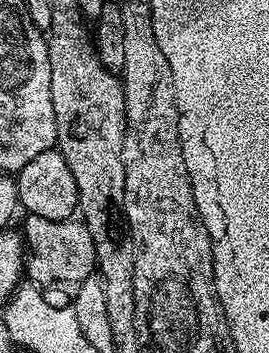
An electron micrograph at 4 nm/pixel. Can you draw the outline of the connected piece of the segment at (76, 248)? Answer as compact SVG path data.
M27 215L20 225L24 241L24 272L29 283L37 284L43 290L73 294L84 282L84 278L95 275L96 246L92 234L81 219L49 220Z

